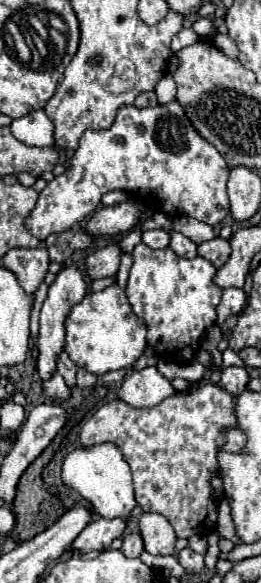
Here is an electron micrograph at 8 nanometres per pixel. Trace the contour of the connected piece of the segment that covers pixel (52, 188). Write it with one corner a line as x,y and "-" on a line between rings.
176,101
148,109
122,107
110,129
82,135
70,167
42,189
36,207
24,219
24,227
40,241
50,233
68,231
94,213
102,195
114,189
124,189
134,197
144,193
144,197
152,197
142,199
144,205
170,217
190,215
216,225
230,209
226,195
228,175
230,167
224,157
192,129

